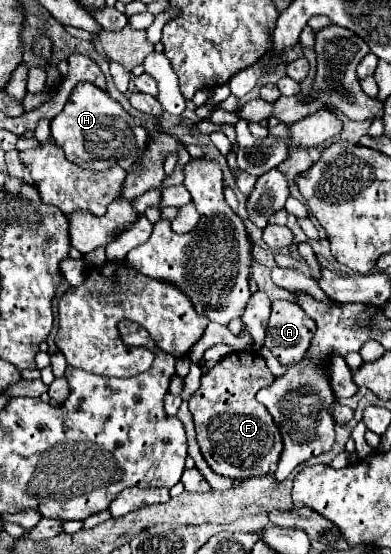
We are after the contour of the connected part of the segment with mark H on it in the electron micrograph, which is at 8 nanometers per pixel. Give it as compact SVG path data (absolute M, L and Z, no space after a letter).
M91 83L75 85L63 111L51 121L51 135L55 143L63 147L71 163L93 171L105 171L119 165L127 173L133 173L139 169L149 143L147 129L103 89Z

